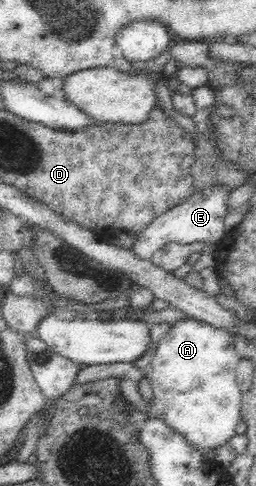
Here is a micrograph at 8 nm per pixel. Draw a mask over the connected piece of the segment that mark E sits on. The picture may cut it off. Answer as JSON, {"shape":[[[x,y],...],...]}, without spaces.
{"shape":[[[210,187],[201,193],[195,193],[187,198],[182,204],[167,210],[160,217],[154,219],[143,231],[138,233],[133,240],[130,250],[136,257],[148,260],[157,250],[160,250],[166,242],[179,242],[188,244],[191,242],[210,242],[218,244],[227,232],[224,229],[224,218],[226,216],[226,198],[228,190],[224,187]]]}

